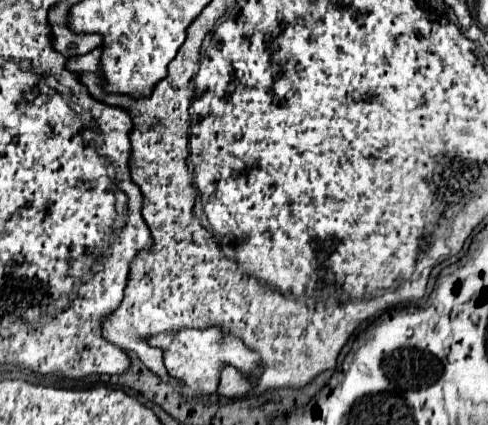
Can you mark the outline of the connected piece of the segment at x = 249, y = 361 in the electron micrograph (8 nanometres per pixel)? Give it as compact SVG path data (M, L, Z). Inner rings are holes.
M207 329L207 331L179 331L179 333L161 333L155 335L151 341L151 345L161 347L165 351L163 361L165 367L169 371L169 375L183 379L187 385L183 389L185 397L201 397L207 395L213 401L219 399L215 395L217 389L217 381L219 381L219 369L223 365L235 365L237 369L241 369L243 373L259 373L259 361L257 361L257 353L249 351L239 339L235 337L223 337L219 333L219 329Z

